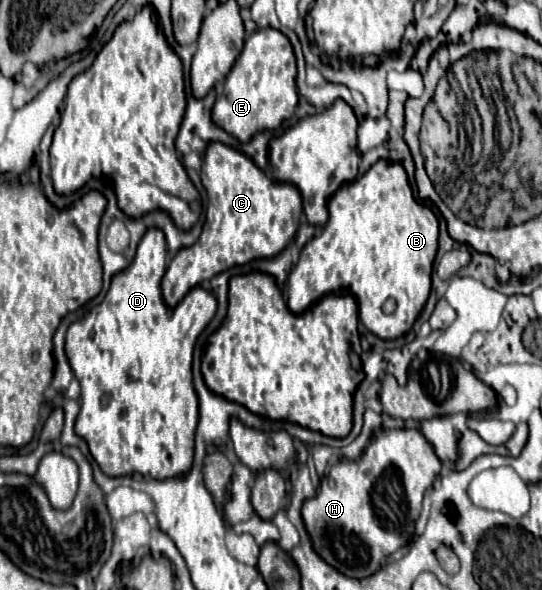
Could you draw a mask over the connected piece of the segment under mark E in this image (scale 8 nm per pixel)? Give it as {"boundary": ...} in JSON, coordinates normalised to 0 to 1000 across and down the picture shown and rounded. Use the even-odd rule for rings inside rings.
{"boundary":[[[500,46],[474,49],[463,63],[456,63],[448,90],[419,127],[415,158],[393,181],[397,208],[411,212],[411,219],[441,232],[441,239],[459,239],[478,222],[511,219],[544,192],[552,171],[544,131],[548,110],[533,66]]]}

